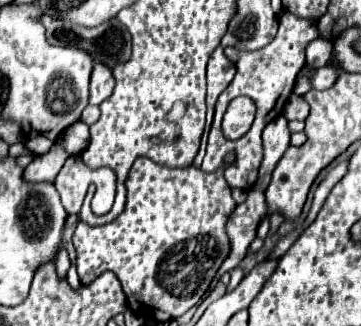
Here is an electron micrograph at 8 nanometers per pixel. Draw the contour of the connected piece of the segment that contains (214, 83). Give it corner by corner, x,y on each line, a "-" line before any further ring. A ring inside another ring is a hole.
218,47
218,49
212,53
212,57
210,57
210,61
208,61
208,66
206,69
206,123
204,133
201,138
200,149
194,159
194,165
196,165
197,168
201,167
205,156
208,134
212,124
212,115
214,115
214,105
216,105
216,99
218,99
218,95
220,95
220,93
222,93
222,91
228,87
228,83
232,81
234,73
236,73
234,63
232,63
232,61
228,61
228,59
226,59
226,55
224,55
224,49
222,49
222,47

